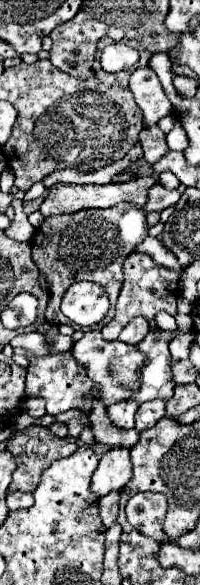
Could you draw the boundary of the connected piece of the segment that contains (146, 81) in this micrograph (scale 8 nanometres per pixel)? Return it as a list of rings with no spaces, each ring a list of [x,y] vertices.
[[[149,66],[137,68],[131,74],[129,88],[135,96],[135,102],[139,104],[141,112],[143,112],[143,126],[145,128],[155,126],[163,116],[173,112],[171,102],[167,100],[165,92],[159,84],[159,78],[155,76],[155,72],[151,72]]]

